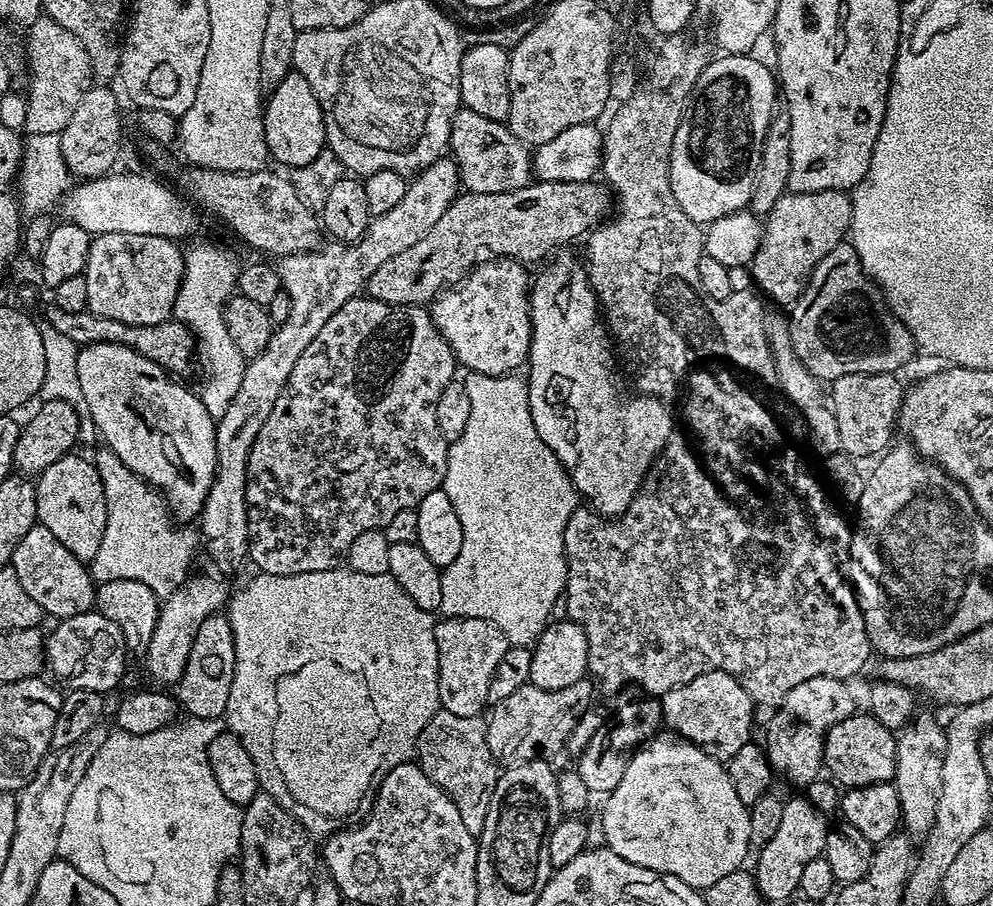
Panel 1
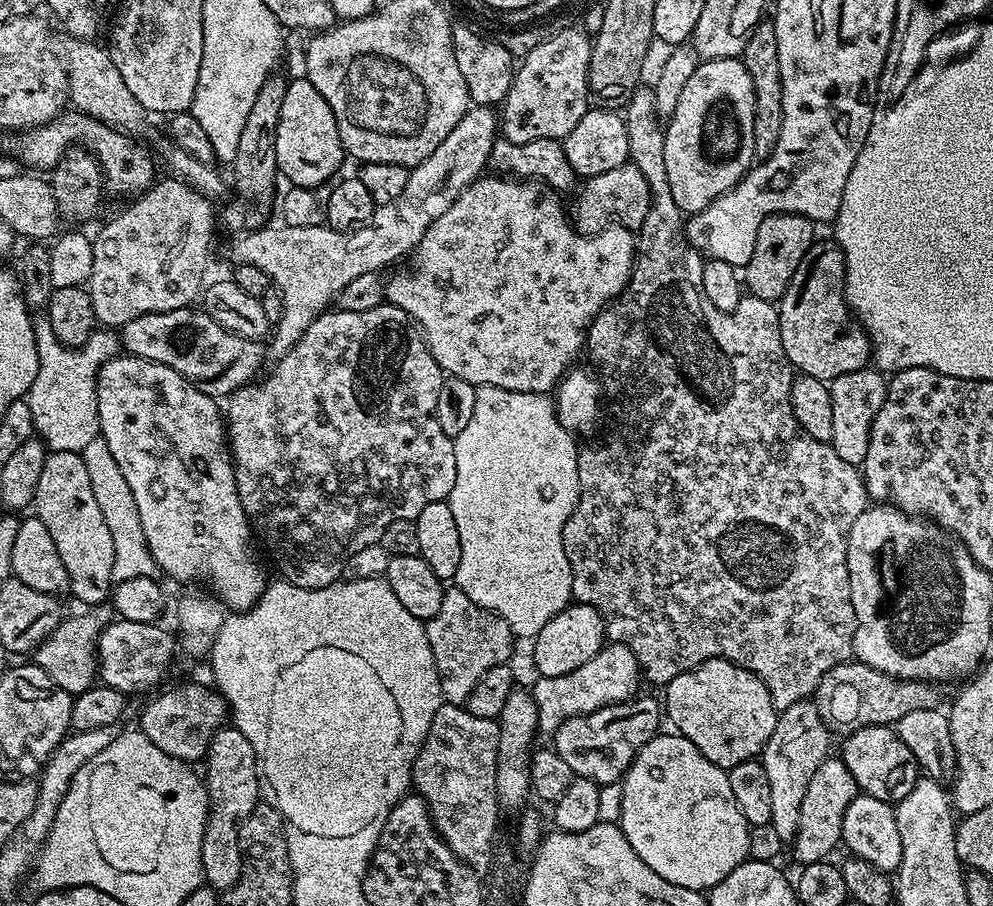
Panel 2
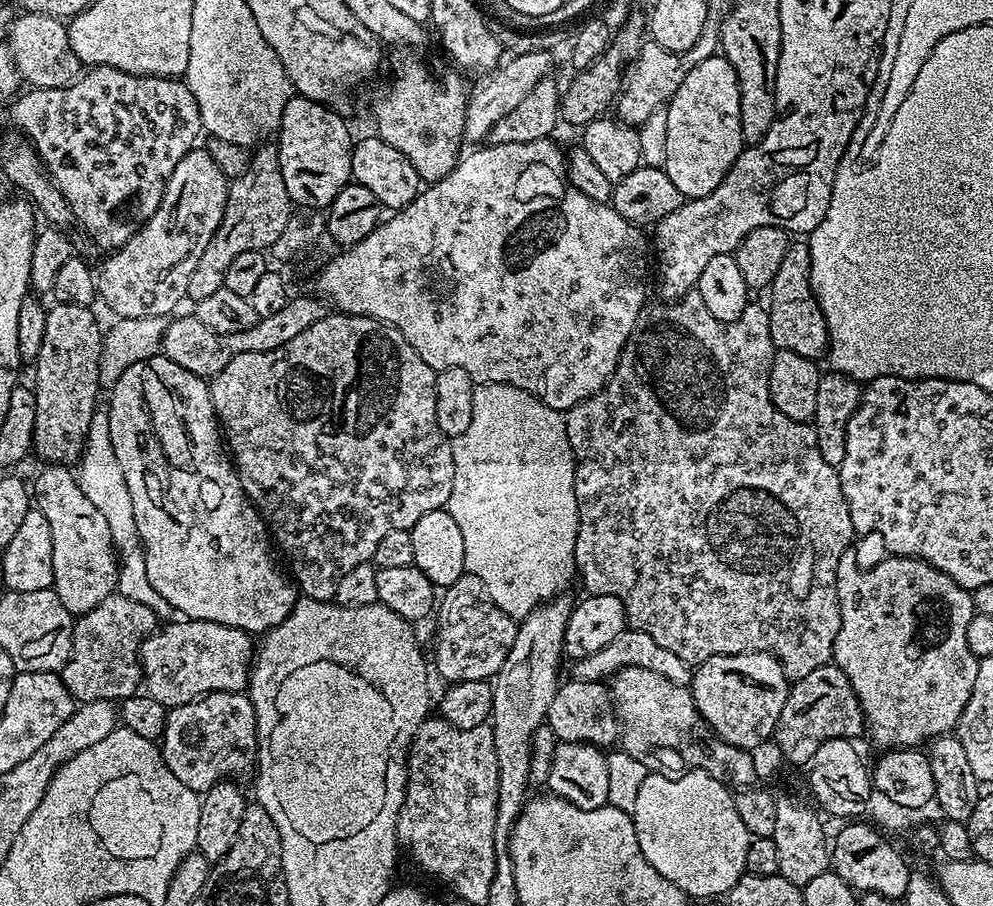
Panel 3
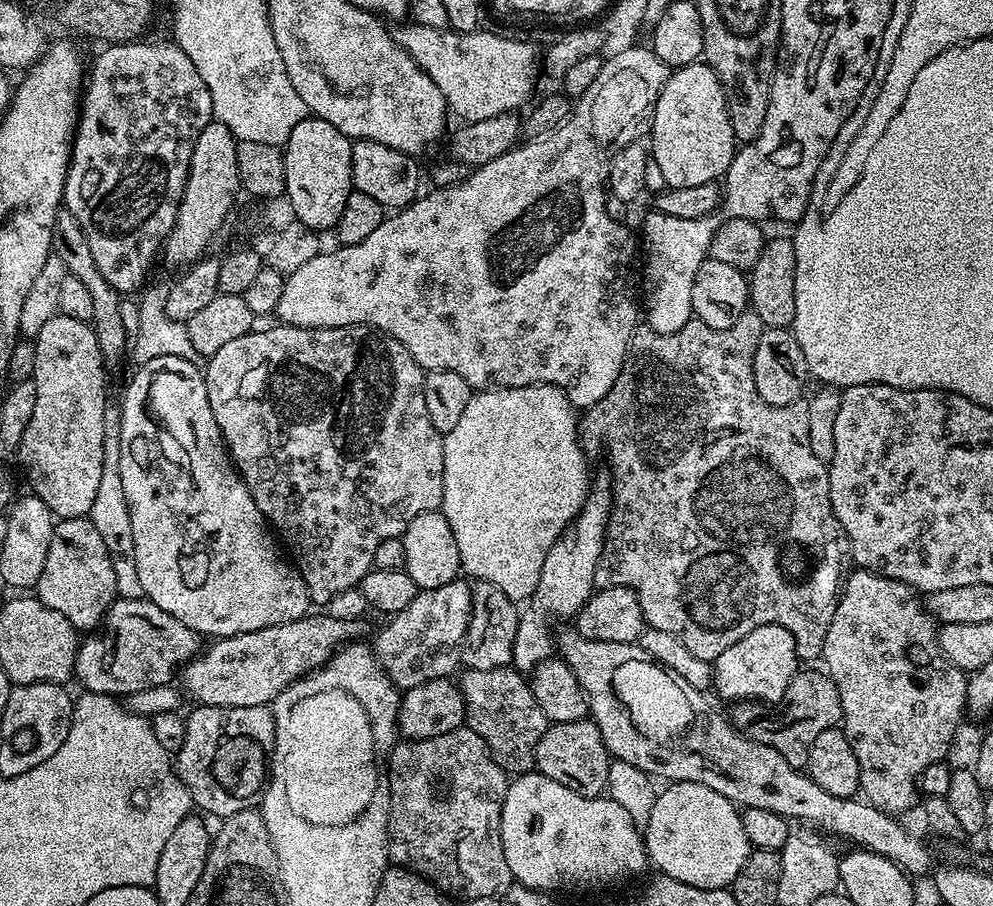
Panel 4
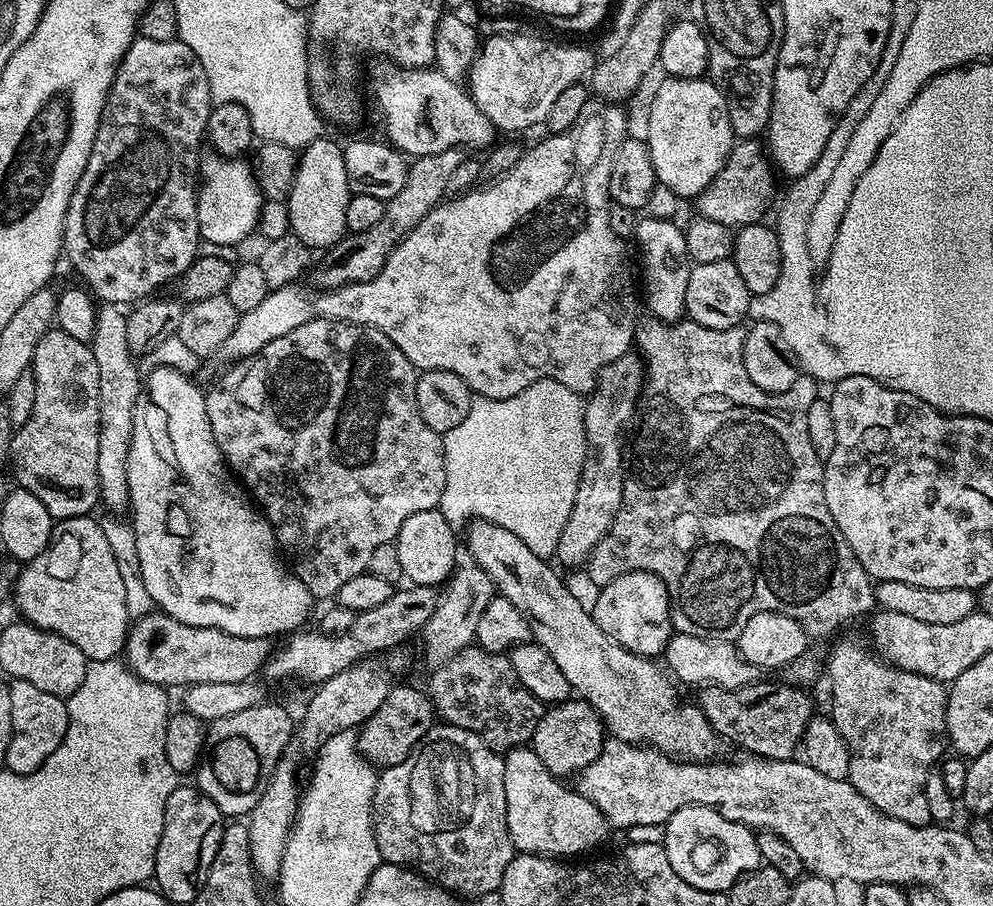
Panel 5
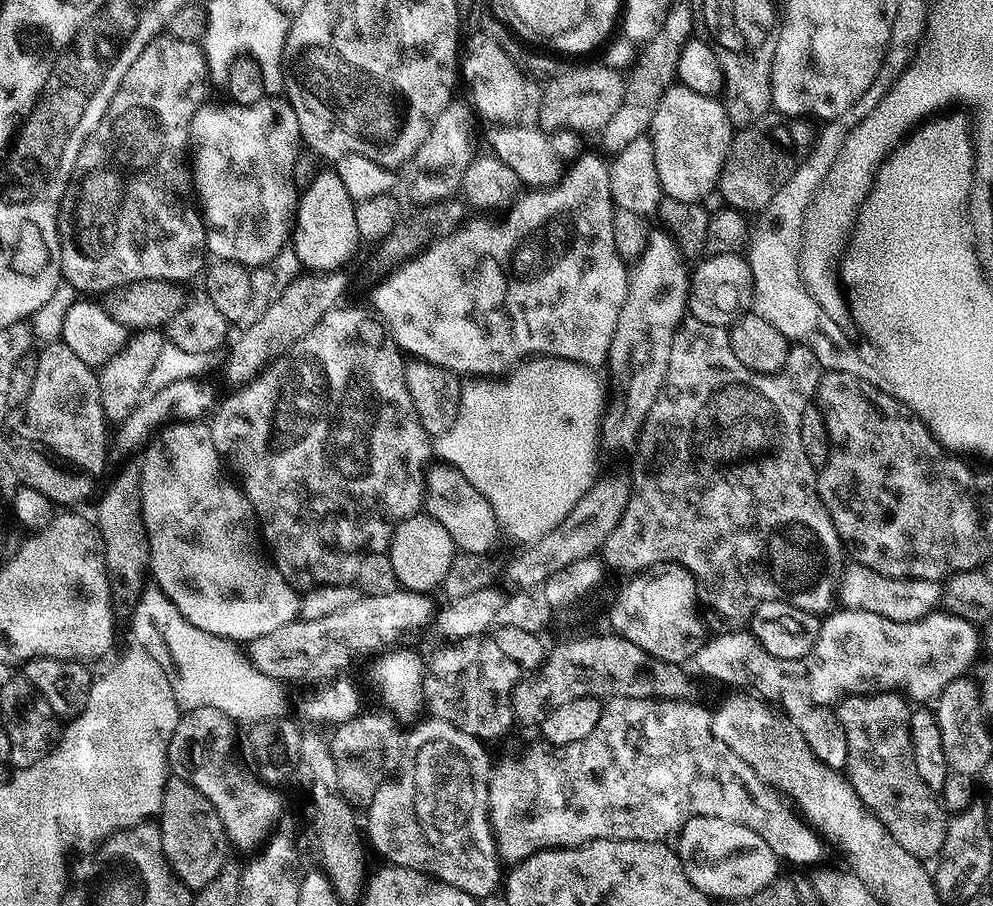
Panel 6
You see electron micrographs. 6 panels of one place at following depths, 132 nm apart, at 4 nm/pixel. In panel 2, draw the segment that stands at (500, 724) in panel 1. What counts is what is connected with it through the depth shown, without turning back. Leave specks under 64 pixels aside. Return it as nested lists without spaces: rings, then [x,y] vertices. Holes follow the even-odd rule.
[[[608,642],[590,658],[590,662],[578,666],[578,670],[561,676],[540,676],[537,681],[530,691],[538,706],[539,731],[554,734],[570,718],[633,699],[641,691],[642,673],[635,654],[625,644]]]

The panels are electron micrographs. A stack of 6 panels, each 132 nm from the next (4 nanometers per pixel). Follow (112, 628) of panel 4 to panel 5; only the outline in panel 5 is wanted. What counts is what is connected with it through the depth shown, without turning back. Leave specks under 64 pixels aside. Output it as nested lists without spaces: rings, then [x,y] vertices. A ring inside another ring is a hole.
[[[153,610],[147,616],[141,616],[130,627],[125,644],[124,658],[129,668],[138,678],[151,684],[159,684],[165,689],[183,689],[189,684],[205,684],[206,682],[242,682],[252,680],[261,671],[262,665],[274,651],[271,639],[259,636],[235,636],[226,634],[217,628],[202,626],[186,626],[186,622],[178,622],[173,616]]]

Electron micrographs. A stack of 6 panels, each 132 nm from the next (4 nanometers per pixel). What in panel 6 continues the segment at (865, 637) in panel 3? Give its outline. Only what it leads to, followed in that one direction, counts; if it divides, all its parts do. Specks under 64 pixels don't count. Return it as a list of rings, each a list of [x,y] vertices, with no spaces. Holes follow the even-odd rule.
[[[865,692],[859,696],[845,696],[835,705],[834,711],[842,722],[842,730],[846,730],[846,775],[860,801],[878,818],[878,822],[882,822],[882,826],[886,826],[886,830],[894,838],[894,842],[902,846],[902,850],[910,850],[910,854],[914,854],[921,862],[928,862],[931,856],[939,857],[944,849],[949,817],[937,793],[929,790],[926,782],[922,782],[922,777],[918,775],[918,766],[914,766],[913,705],[898,692]]]

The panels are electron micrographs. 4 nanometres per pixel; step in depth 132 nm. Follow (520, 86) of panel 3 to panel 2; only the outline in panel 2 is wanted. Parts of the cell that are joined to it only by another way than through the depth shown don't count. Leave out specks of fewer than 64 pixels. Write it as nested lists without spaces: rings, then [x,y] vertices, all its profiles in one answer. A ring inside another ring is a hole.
[[[488,106],[469,107],[468,113],[460,119],[458,126],[454,126],[454,130],[450,130],[450,134],[446,134],[442,146],[438,146],[438,150],[434,150],[434,154],[430,154],[430,158],[426,158],[409,171],[406,190],[402,190],[402,194],[398,194],[398,198],[394,198],[394,202],[379,205],[373,211],[371,218],[347,232],[339,232],[327,226],[284,224],[279,226],[280,228],[261,226],[251,230],[240,230],[233,235],[236,237],[232,240],[231,263],[233,265],[258,266],[258,270],[267,274],[271,287],[276,288],[282,294],[284,316],[271,333],[270,343],[266,348],[269,357],[285,356],[296,345],[298,338],[302,338],[302,334],[310,326],[310,322],[314,322],[314,318],[329,311],[331,304],[328,303],[331,300],[333,303],[339,297],[341,290],[349,282],[354,282],[354,278],[359,278],[362,274],[380,272],[387,264],[394,263],[395,260],[400,259],[404,254],[406,256],[416,248],[429,226],[438,218],[442,218],[442,214],[446,214],[446,210],[450,210],[450,206],[456,201],[458,194],[462,194],[462,190],[489,167],[492,147],[498,138],[498,116],[497,113],[495,116],[492,112],[495,111]]]

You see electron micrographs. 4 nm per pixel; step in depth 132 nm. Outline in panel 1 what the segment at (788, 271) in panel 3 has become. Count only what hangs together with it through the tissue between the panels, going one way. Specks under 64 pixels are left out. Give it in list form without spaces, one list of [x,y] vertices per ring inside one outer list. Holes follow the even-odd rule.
[[[851,242],[834,246],[834,250],[814,266],[804,293],[791,305],[790,312],[792,321],[787,321],[786,327],[794,354],[821,382],[859,372],[896,374],[912,356],[907,328],[894,323],[880,289],[864,273]]]

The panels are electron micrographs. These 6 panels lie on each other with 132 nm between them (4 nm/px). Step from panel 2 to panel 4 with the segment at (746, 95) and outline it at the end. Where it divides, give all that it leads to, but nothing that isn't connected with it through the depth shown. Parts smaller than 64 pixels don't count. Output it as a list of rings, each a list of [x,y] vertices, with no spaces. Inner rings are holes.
[[[697,62],[695,64],[687,64],[681,68],[675,69],[669,75],[666,86],[662,86],[662,94],[656,103],[654,110],[654,118],[652,119],[652,130],[650,133],[650,160],[651,163],[658,166],[658,170],[662,170],[662,178],[666,178],[668,187],[670,188],[685,188],[686,186],[702,186],[719,181],[724,173],[728,171],[730,162],[736,157],[738,141],[734,130],[730,126],[730,114],[728,113],[728,98],[724,95],[724,87],[720,85],[720,79],[716,77],[716,72],[707,64],[707,62]]]

